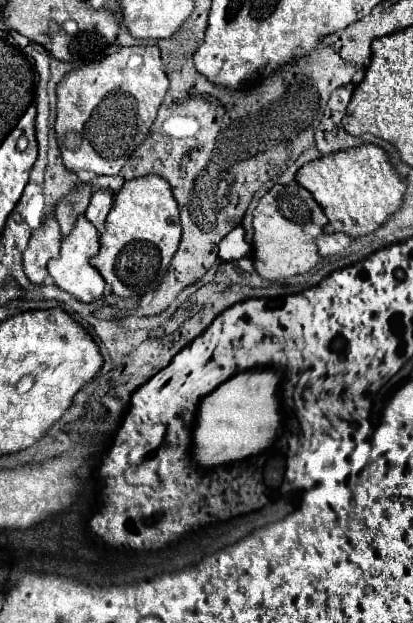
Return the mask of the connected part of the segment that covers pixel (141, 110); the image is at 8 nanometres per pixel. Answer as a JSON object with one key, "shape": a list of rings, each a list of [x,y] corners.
{"shape":[[[130,46],[108,54],[96,64],[84,64],[70,70],[56,86],[56,142],[62,152],[64,166],[70,172],[94,172],[114,176],[126,164],[130,154],[148,138],[158,106],[168,90],[168,76],[162,68],[158,46]]]}

